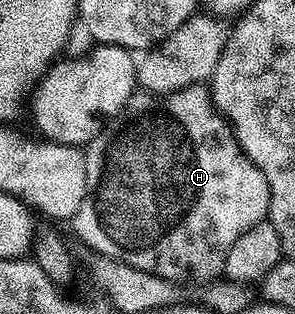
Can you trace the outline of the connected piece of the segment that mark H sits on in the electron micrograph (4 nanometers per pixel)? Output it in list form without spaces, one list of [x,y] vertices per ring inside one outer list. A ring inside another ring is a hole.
[[[206,86],[186,87],[161,96],[150,93],[140,94],[130,106],[120,111],[104,126],[93,142],[86,144],[85,154],[87,157],[85,161],[87,192],[85,201],[81,201],[81,209],[77,209],[73,220],[75,235],[85,246],[92,247],[96,251],[94,253],[96,256],[116,259],[125,265],[131,265],[133,269],[139,269],[157,277],[165,277],[180,285],[188,285],[187,283],[206,285],[223,275],[225,257],[229,253],[233,241],[237,241],[237,237],[241,237],[241,233],[253,229],[253,225],[264,222],[268,218],[267,210],[271,196],[269,181],[265,181],[265,173],[261,173],[261,169],[257,169],[257,165],[253,165],[253,161],[249,161],[249,157],[241,149],[239,142],[235,140],[235,132],[231,130],[231,124],[215,108],[215,102],[211,100],[211,92]]]

